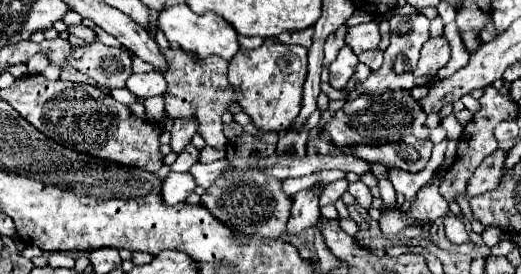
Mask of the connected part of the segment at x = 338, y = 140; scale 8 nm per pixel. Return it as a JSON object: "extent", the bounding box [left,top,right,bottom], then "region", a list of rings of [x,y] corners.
{"extent":[323,91,429,145],"region":[[[395,91],[395,93],[383,93],[383,95],[365,95],[355,101],[347,101],[323,127],[331,141],[335,145],[383,145],[399,141],[403,135],[415,135],[421,139],[429,137],[429,129],[425,127],[427,115],[421,113],[421,107],[417,101],[409,95],[409,91]]]}

